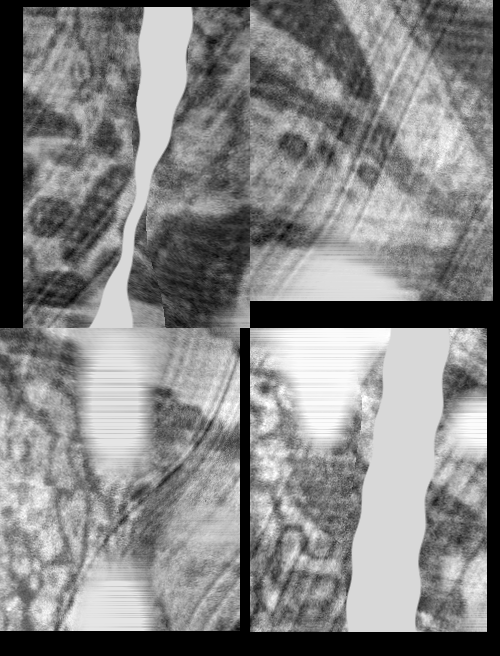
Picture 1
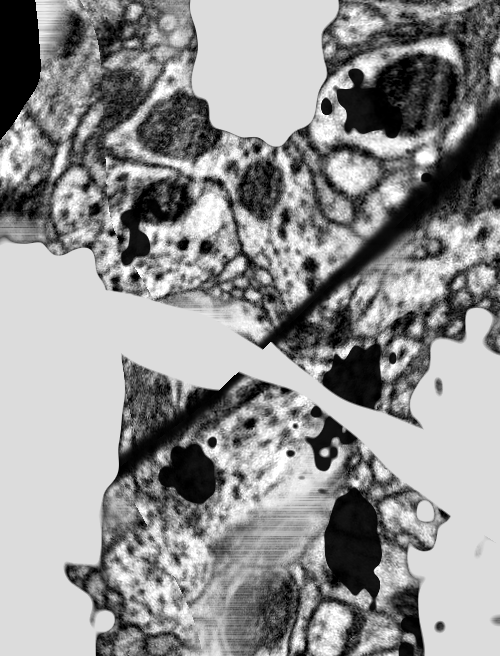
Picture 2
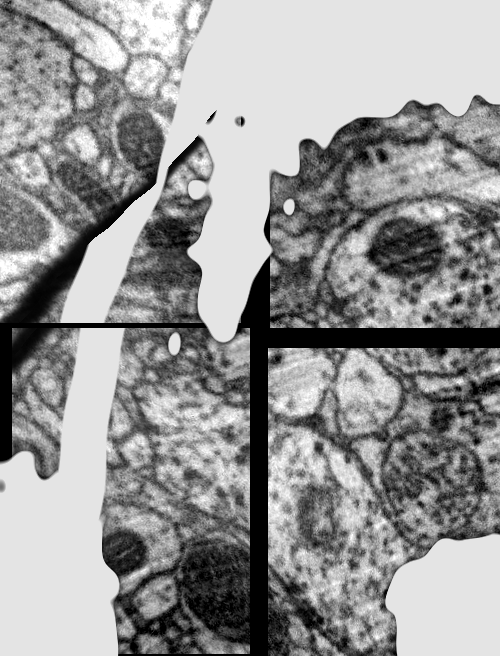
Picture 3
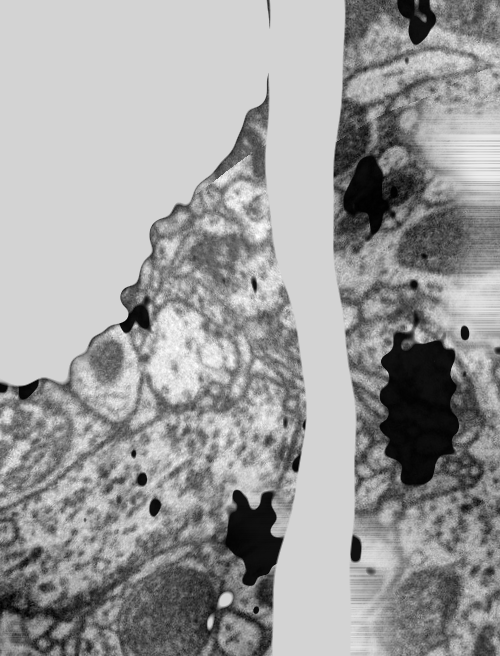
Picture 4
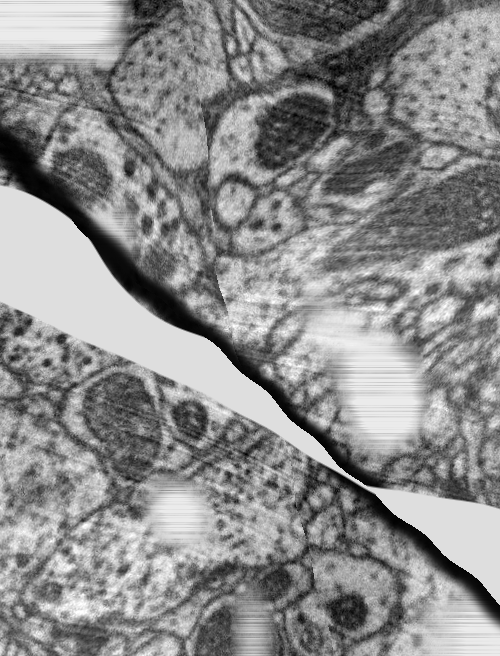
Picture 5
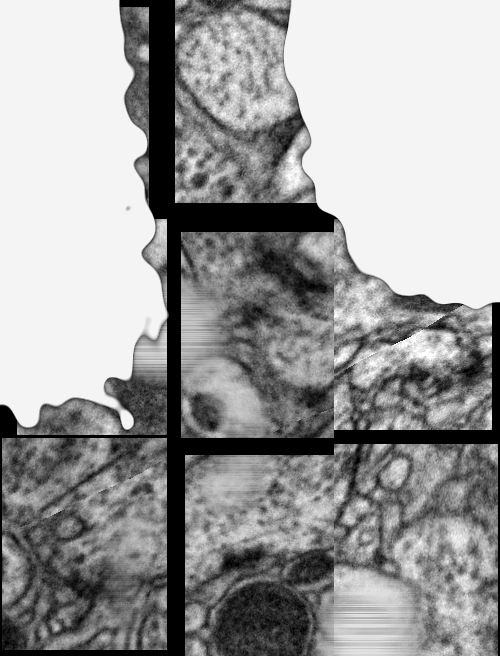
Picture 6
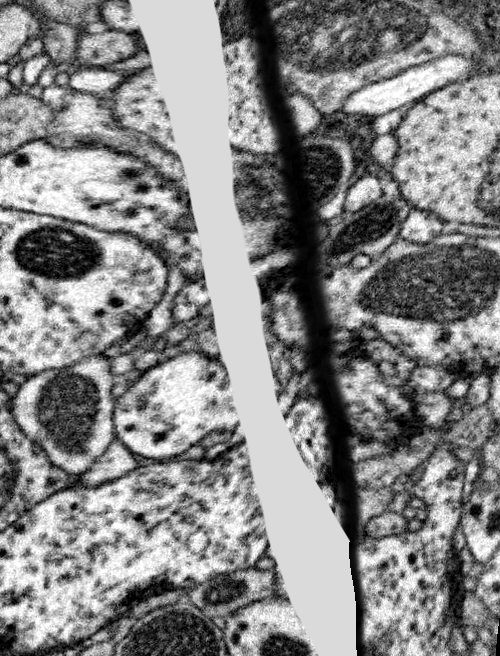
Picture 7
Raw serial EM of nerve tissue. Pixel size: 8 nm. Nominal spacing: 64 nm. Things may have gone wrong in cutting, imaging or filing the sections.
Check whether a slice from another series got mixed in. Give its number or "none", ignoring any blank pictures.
1

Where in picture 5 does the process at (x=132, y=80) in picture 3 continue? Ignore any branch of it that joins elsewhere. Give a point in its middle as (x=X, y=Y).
(x=266, y=63)

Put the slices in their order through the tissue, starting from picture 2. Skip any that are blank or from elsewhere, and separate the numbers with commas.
2, 5, 6, 7, 4, 3

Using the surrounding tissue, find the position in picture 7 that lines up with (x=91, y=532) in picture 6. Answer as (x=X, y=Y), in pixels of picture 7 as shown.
(x=2, y=583)

